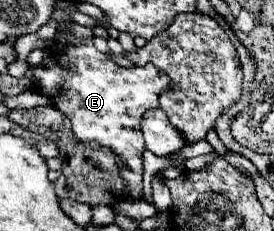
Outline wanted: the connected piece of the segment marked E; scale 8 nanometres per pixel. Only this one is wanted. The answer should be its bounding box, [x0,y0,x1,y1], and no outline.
[33,36,171,198]

